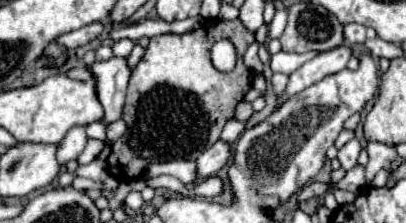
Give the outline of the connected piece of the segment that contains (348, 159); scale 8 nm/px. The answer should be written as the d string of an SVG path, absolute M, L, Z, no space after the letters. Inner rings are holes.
M355 138L347 142L347 144L345 144L337 154L337 158L339 162L341 162L341 166L343 166L345 170L351 170L351 168L358 163L357 160L361 150L362 147Z

